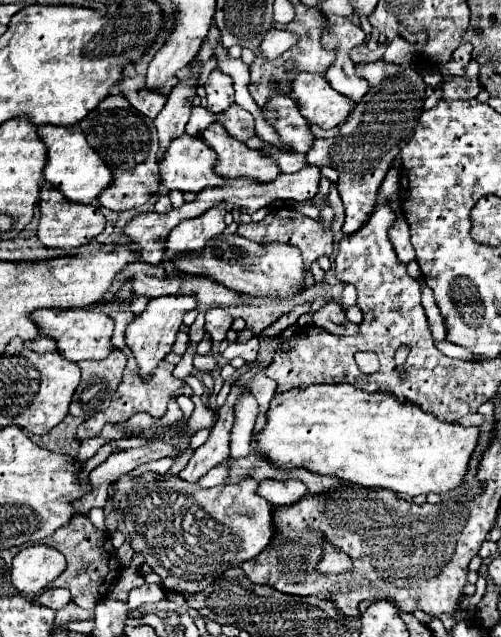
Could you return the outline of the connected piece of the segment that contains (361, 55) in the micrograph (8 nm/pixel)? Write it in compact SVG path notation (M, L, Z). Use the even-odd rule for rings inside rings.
M363 43L351 51L350 58L354 61L354 63L375 62L382 58L385 50L386 49L384 47L380 47L378 50L370 51Z

